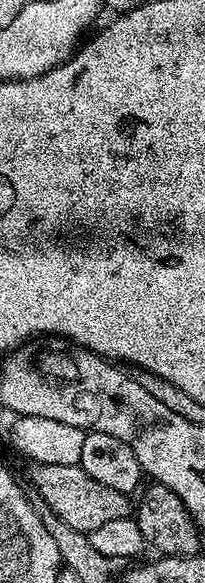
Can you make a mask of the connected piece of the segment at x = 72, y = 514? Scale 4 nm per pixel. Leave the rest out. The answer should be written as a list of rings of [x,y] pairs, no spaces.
[[[30,462],[28,466],[29,483],[37,490],[40,502],[49,507],[63,525],[71,525],[71,529],[88,533],[107,521],[127,519],[134,514],[134,504],[131,501],[129,504],[130,496],[126,492],[99,485],[99,481],[78,464]]]

